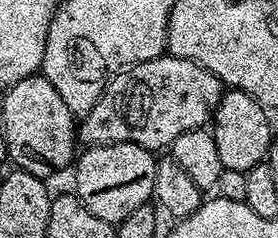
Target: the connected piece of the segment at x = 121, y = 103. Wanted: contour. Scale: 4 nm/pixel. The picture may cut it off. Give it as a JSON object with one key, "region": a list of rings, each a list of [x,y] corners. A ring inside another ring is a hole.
{"region":[[[163,55],[111,77],[92,111],[81,118],[76,137],[86,147],[131,141],[151,151],[165,150],[184,131],[209,126],[223,92],[222,81],[212,71],[188,59]]]}

